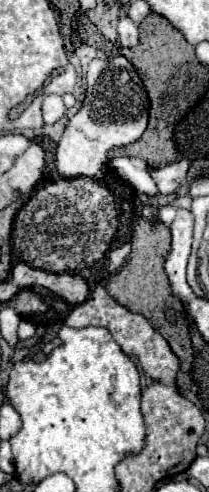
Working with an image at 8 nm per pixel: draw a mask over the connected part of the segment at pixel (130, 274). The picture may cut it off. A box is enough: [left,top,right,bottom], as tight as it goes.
[107,220,193,374]

